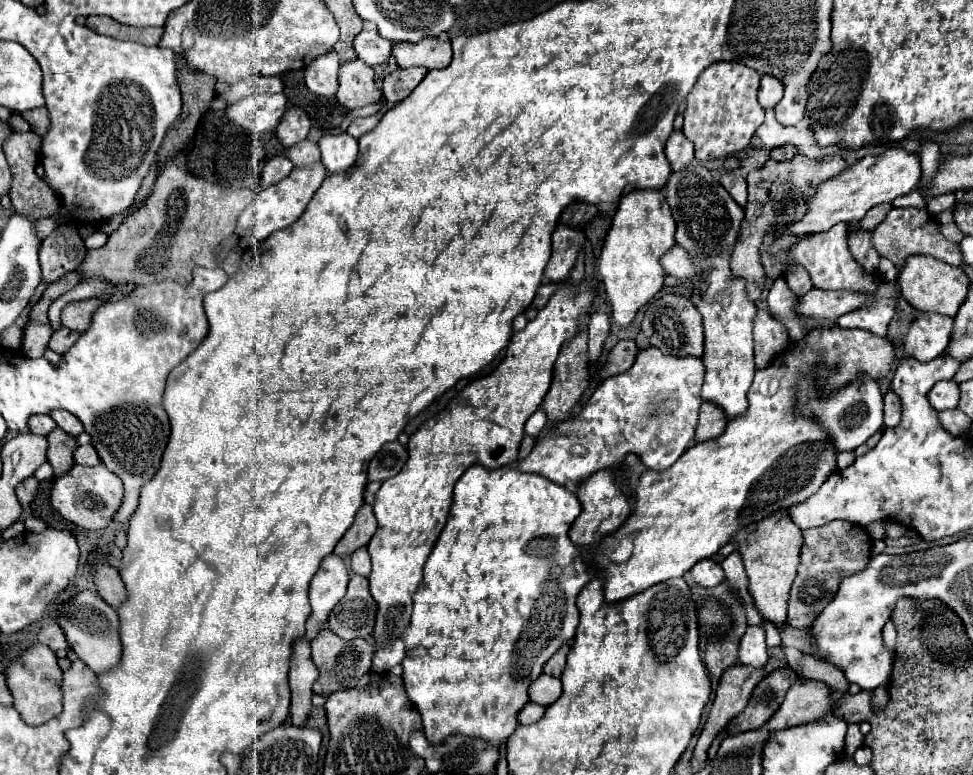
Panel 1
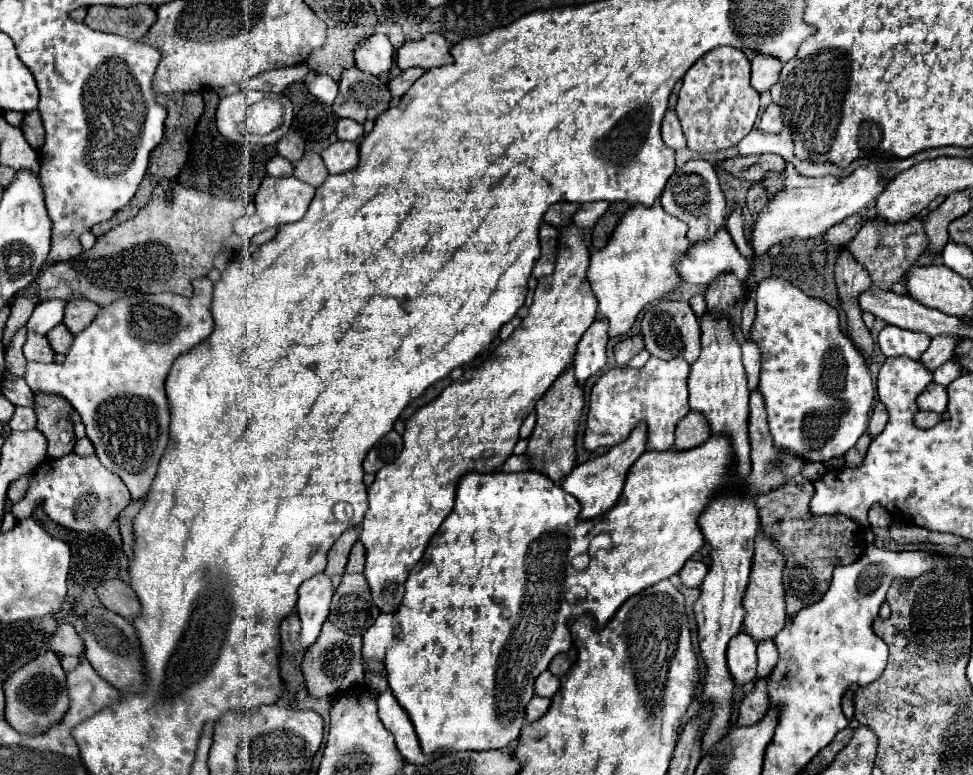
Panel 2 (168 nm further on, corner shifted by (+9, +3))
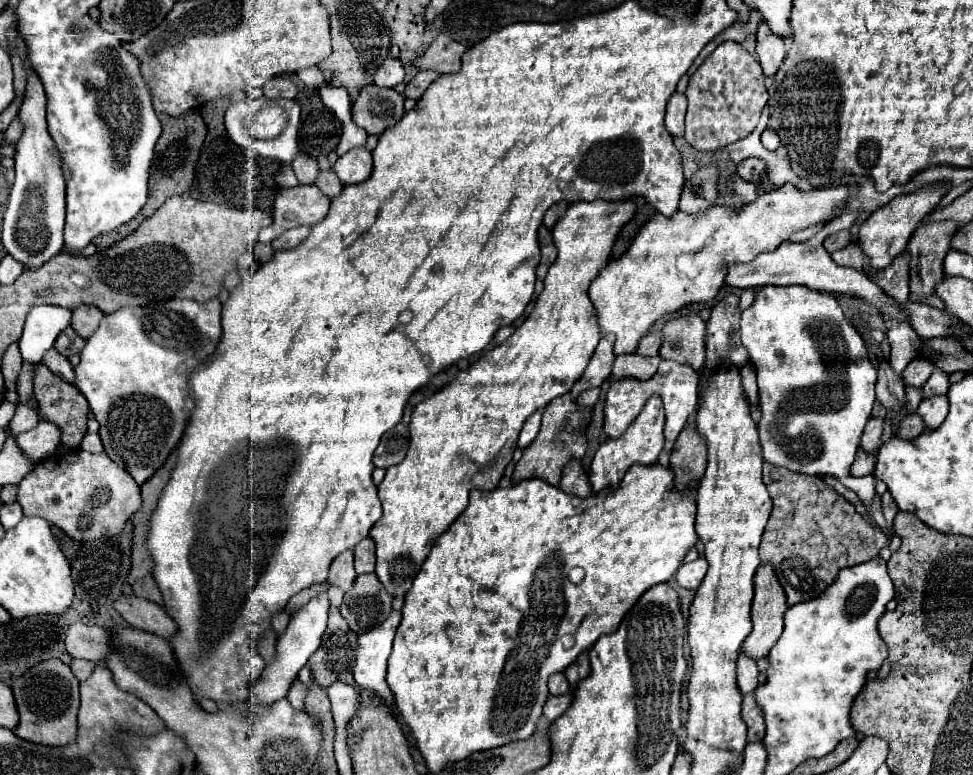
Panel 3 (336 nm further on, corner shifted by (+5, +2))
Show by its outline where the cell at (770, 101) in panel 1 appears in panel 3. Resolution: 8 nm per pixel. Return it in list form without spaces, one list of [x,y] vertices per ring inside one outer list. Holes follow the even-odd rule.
[[[764,20],[760,22],[758,32],[756,32],[756,56],[758,56],[758,62],[762,64],[762,70],[766,76],[774,76],[786,58],[784,40],[780,36],[776,36],[766,26]]]

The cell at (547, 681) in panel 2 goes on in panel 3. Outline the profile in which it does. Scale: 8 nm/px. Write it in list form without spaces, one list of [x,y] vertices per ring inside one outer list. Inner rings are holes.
[[[562,672],[552,674],[552,678],[548,680],[548,688],[550,688],[552,696],[560,696],[560,694],[570,692],[570,684],[568,684],[568,680],[566,680],[566,676]]]

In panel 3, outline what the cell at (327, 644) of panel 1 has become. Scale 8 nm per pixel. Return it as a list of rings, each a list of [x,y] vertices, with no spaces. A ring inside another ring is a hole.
[[[332,608],[322,644],[308,660],[312,678],[318,682],[318,686],[328,688],[338,680],[354,684],[352,666],[356,658],[356,642],[358,636],[348,628],[348,622],[344,622],[342,614]]]

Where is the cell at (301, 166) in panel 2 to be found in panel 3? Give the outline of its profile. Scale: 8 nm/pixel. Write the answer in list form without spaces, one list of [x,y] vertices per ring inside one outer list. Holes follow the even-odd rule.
[[[332,170],[320,172],[320,182],[316,182],[316,186],[318,186],[326,196],[330,196],[330,198],[336,198],[336,196],[342,192],[342,188],[344,188],[344,184],[340,182],[340,178],[338,178]]]

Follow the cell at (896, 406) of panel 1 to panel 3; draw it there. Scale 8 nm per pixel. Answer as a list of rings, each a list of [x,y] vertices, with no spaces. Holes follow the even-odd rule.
[[[870,418],[864,432],[862,432],[862,438],[860,438],[860,448],[866,452],[866,454],[872,454],[876,452],[878,444],[880,444],[880,436],[882,436],[882,424],[884,420],[882,418]]]

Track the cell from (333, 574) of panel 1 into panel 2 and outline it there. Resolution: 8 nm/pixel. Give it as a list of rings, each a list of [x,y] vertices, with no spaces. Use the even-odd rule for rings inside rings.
[[[318,573],[300,585],[296,611],[302,621],[302,633],[300,633],[302,651],[306,651],[306,647],[310,647],[320,635],[320,627],[328,617],[332,595],[334,595],[332,579],[326,573]]]

